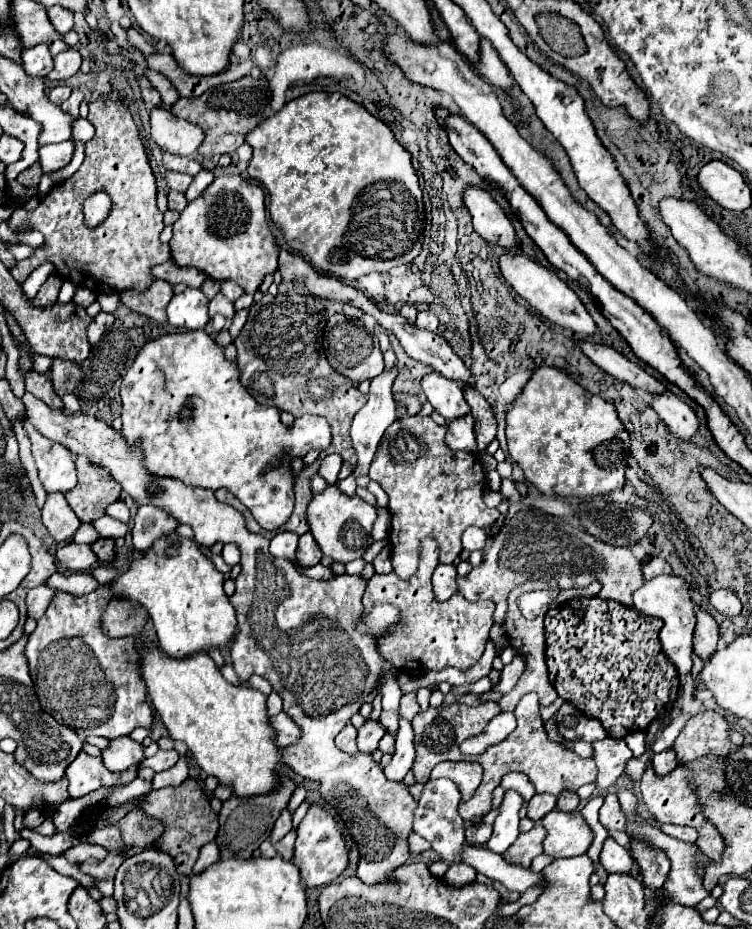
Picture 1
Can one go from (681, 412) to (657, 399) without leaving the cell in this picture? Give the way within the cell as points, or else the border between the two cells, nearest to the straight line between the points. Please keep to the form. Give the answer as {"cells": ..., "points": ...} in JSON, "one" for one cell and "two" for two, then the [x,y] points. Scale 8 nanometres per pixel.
{"cells":"one","points":[[669,404]]}

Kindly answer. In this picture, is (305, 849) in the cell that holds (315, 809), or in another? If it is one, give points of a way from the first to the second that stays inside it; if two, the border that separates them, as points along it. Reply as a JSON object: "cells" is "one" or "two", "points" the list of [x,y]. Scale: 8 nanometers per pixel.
{"cells":"one","points":[[312,839]]}

